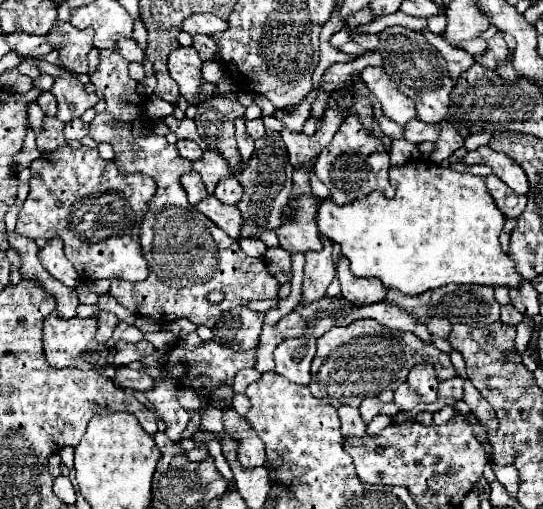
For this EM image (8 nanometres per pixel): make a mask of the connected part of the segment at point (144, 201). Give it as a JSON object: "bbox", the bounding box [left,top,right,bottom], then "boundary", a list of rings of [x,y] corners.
{"bbox":[16,145,156,283],"boundary":[[[68,145],[32,161],[30,171],[30,193],[20,209],[16,223],[16,231],[20,235],[30,239],[62,237],[66,257],[84,281],[124,279],[136,283],[148,277],[148,263],[140,247],[140,221],[148,211],[152,195],[156,193],[156,183],[152,177],[144,177],[144,173],[120,173],[114,161],[100,157],[98,149],[80,147],[76,151],[68,151]]]}

